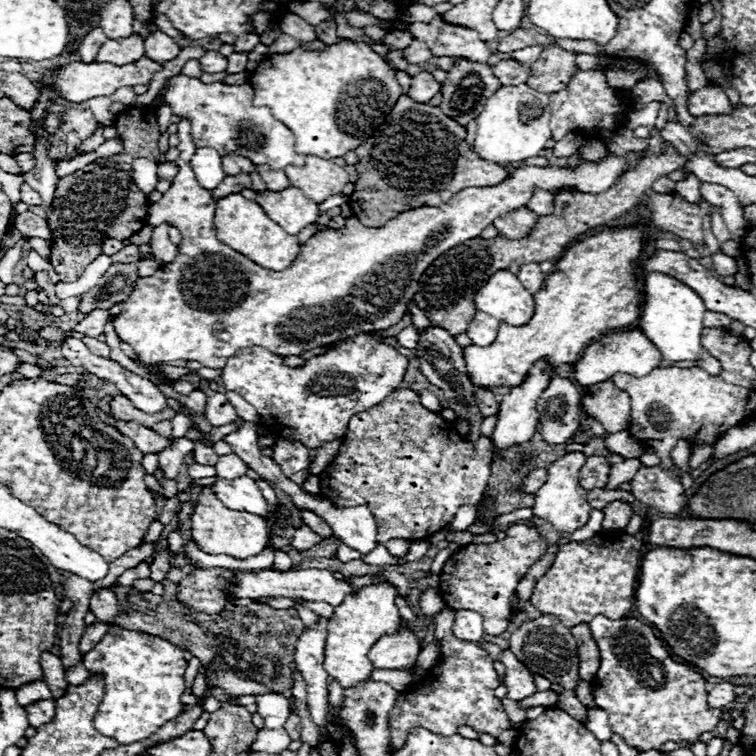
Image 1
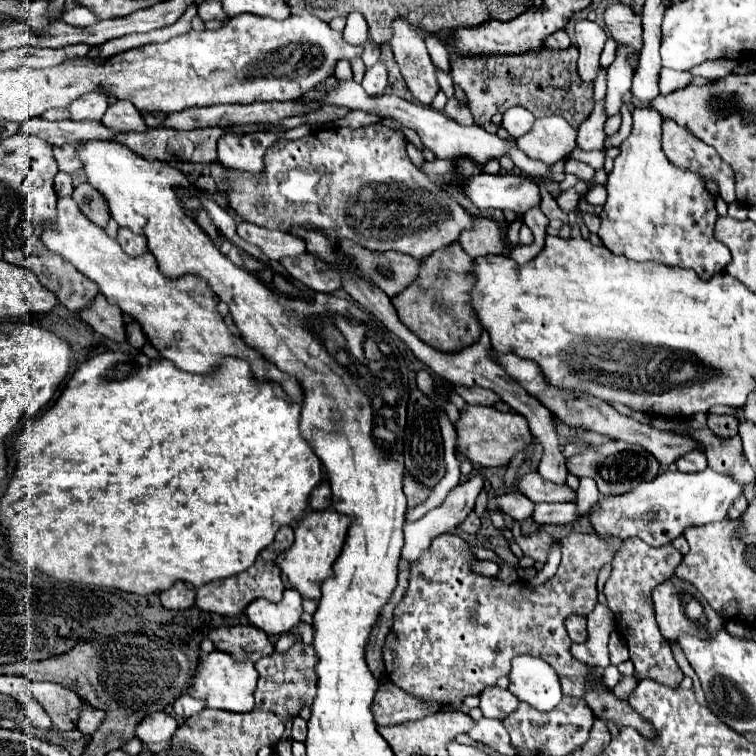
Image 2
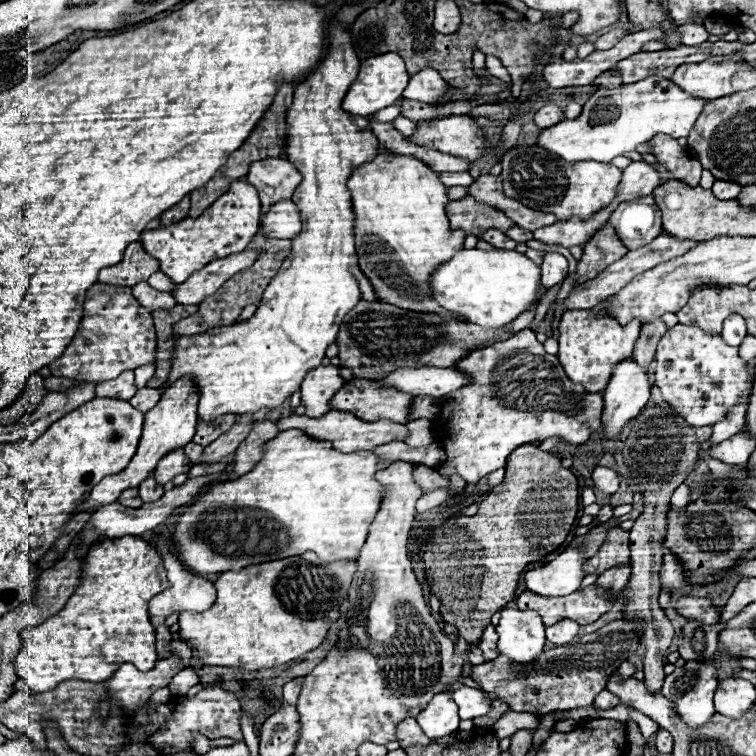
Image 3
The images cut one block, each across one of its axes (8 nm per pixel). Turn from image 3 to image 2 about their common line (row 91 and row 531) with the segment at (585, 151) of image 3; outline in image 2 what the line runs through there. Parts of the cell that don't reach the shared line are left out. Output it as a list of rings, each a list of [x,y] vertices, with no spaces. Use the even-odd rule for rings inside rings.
[[[712,468],[694,474],[668,470],[650,482],[642,482],[642,486],[634,488],[630,494],[622,494],[622,498],[600,498],[596,512],[590,514],[590,522],[600,536],[618,536],[622,540],[638,536],[658,548],[684,534],[688,526],[724,520],[734,500],[740,496],[744,496],[744,486],[738,484],[732,474],[720,474]]]

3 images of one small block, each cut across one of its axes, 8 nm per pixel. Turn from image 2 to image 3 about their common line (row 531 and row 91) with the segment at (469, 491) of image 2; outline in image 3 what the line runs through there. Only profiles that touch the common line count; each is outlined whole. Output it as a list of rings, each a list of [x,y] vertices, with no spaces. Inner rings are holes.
[[[424,68],[410,78],[402,96],[406,100],[434,104],[438,102],[438,98],[442,98],[448,92],[452,92],[452,88],[438,76],[438,72],[434,72],[432,68]]]

